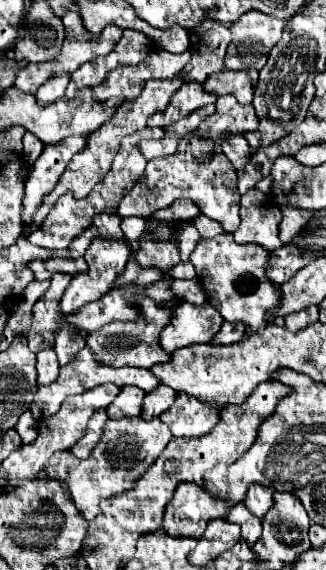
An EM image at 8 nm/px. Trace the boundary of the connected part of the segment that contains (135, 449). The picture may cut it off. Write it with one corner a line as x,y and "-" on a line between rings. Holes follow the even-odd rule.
143,418
107,420
103,426
103,436
87,460
79,460
71,452
57,452
53,454
53,458
49,458
49,462
45,462
43,470
49,480
57,480
67,486
71,502
75,504
79,514
85,520
93,520
99,515
101,498
131,490
171,438
171,430
159,418
153,418
149,422
145,422
-
107,448
115,450
107,452

